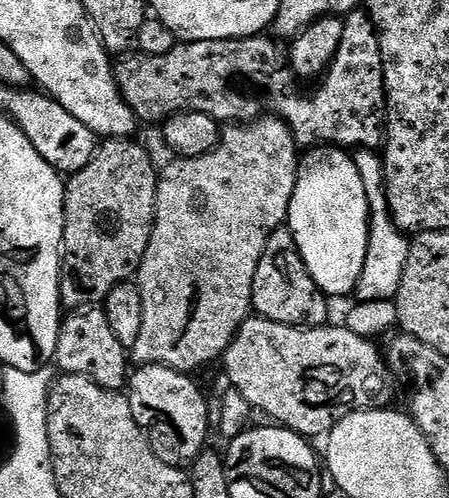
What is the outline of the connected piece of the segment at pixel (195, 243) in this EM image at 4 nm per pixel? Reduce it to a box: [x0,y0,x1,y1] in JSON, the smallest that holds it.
[132,115,300,374]

